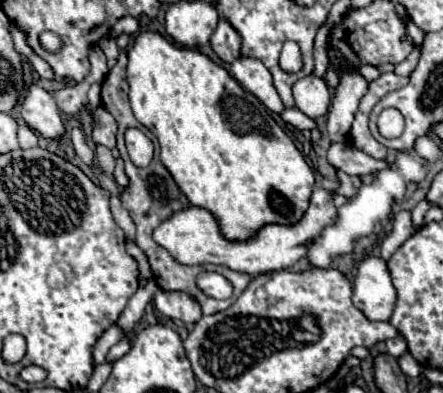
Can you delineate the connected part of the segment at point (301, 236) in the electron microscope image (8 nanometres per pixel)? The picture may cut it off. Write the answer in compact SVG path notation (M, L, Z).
M314 189L310 207L302 221L296 225L284 227L284 225L266 225L258 231L258 235L250 241L244 243L234 243L226 241L220 231L218 223L212 217L210 211L200 209L200 207L188 207L182 211L176 211L168 219L164 219L152 233L154 241L164 247L172 259L176 259L182 265L224 265L236 273L246 273L246 275L262 275L262 273L272 273L272 271L282 271L292 267L296 261L306 257L308 243L316 239L326 225L332 225L336 219L336 207L330 199L330 193L324 189Z

